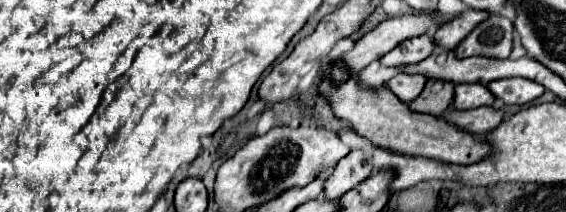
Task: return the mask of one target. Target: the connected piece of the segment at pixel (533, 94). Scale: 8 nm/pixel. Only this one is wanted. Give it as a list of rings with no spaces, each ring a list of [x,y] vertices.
[[[504,78],[504,80],[492,80],[488,84],[490,92],[500,98],[504,104],[528,104],[544,94],[544,86],[526,80],[526,78]]]

